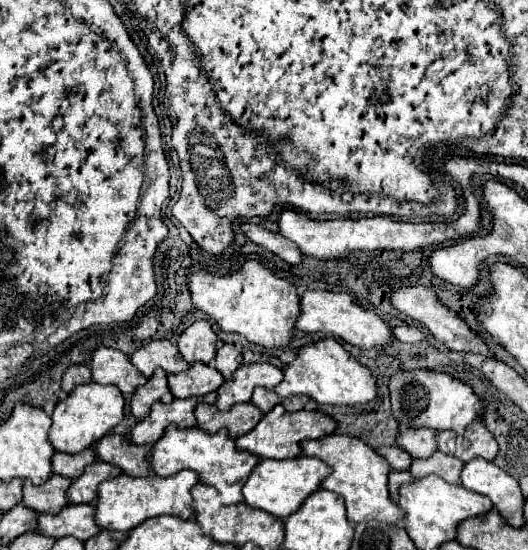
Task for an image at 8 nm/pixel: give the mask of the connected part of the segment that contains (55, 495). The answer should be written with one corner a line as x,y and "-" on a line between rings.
51,476
45,484
35,486
29,480
23,482
23,500
21,504
25,508
31,508
35,512
47,512
47,514
57,514
65,502
65,490
69,488
71,480
63,476

